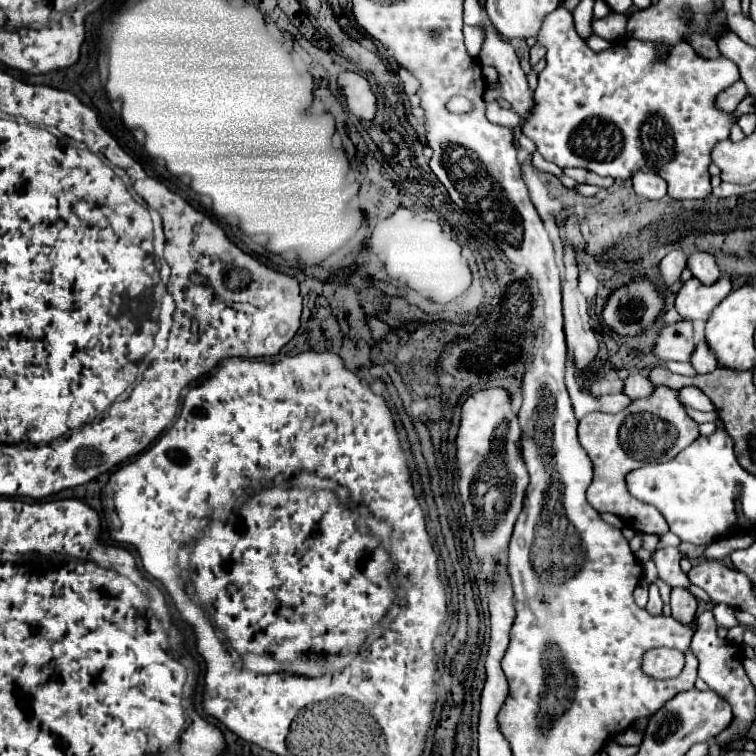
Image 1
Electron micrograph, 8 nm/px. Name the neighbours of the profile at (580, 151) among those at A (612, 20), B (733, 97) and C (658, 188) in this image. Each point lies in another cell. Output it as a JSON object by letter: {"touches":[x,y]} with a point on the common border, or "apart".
{"A":{"touches":[619,39]},"B":{"touches":[722,92]},"C":{"touches":[657,174]}}

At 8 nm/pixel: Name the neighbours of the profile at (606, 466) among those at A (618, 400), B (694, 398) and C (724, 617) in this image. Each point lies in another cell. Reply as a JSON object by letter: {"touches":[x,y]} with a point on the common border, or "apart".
{"A":{"touches":[616,411]},"B":{"touches":[679,400]},"C":"apart"}

